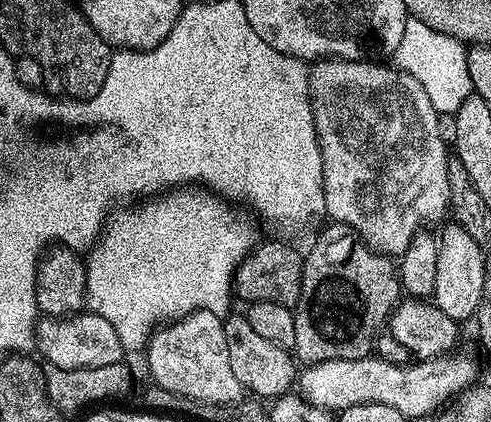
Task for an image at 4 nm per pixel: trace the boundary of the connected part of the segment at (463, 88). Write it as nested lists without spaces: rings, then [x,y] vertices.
[[[408,17],[405,24],[405,36],[401,36],[401,44],[393,55],[393,62],[403,73],[413,76],[421,88],[429,96],[435,113],[440,116],[454,116],[457,108],[465,104],[471,95],[471,81],[464,43],[453,36],[445,36],[416,18]]]

